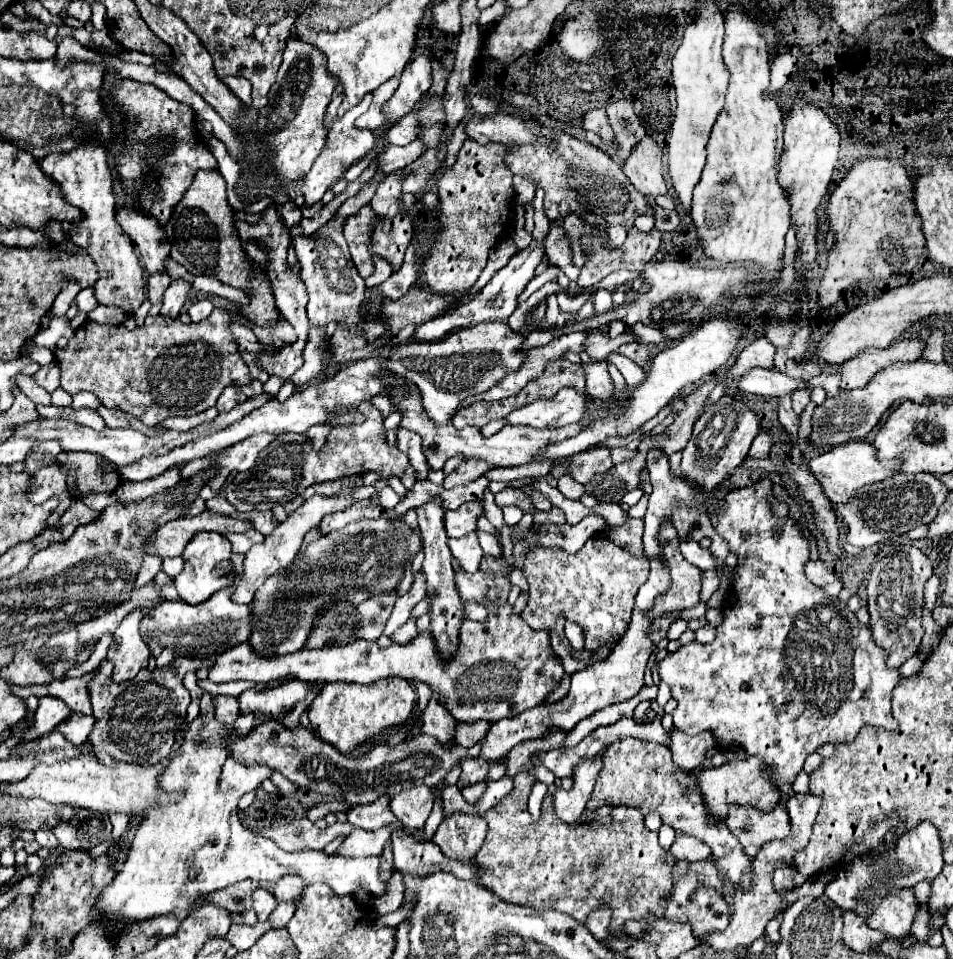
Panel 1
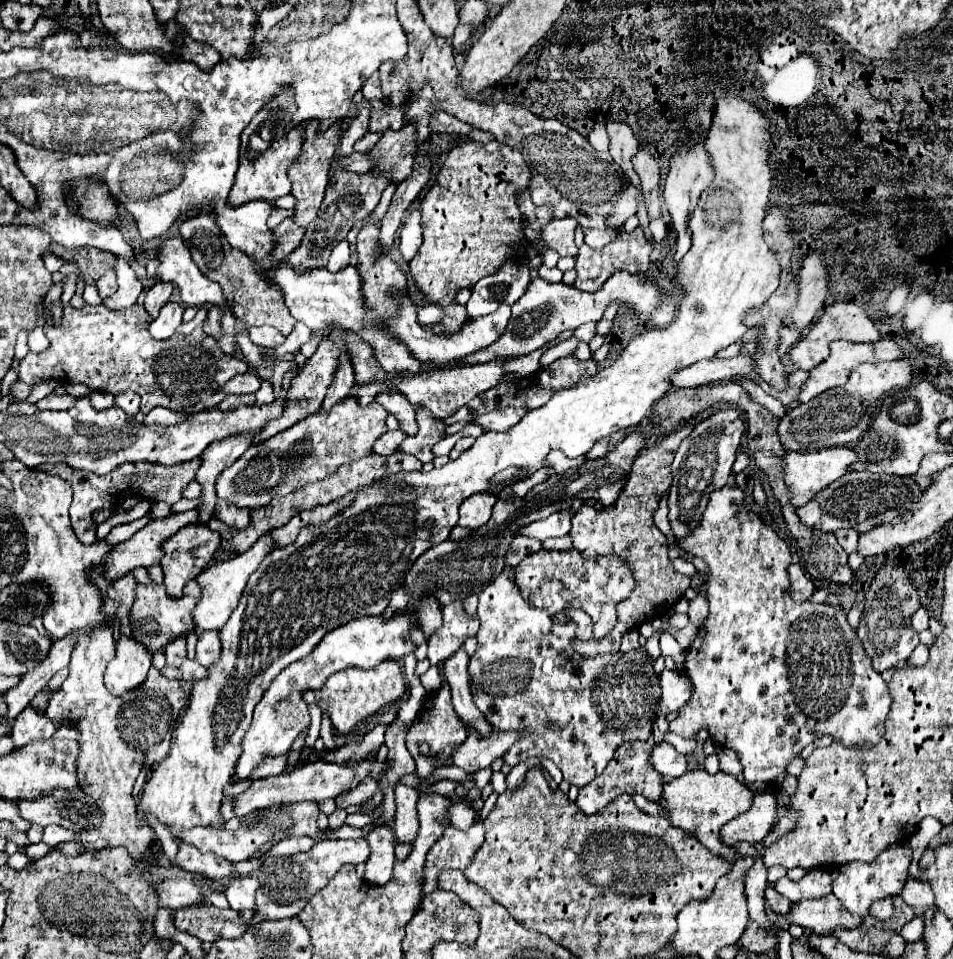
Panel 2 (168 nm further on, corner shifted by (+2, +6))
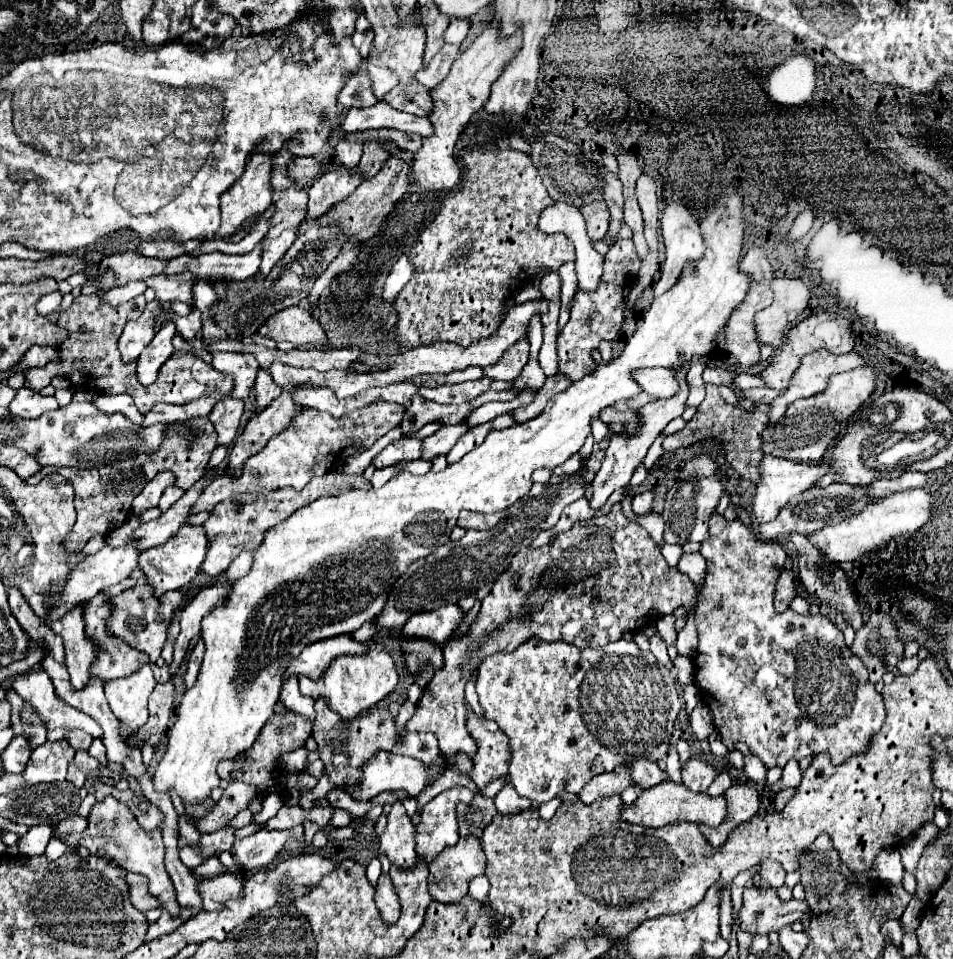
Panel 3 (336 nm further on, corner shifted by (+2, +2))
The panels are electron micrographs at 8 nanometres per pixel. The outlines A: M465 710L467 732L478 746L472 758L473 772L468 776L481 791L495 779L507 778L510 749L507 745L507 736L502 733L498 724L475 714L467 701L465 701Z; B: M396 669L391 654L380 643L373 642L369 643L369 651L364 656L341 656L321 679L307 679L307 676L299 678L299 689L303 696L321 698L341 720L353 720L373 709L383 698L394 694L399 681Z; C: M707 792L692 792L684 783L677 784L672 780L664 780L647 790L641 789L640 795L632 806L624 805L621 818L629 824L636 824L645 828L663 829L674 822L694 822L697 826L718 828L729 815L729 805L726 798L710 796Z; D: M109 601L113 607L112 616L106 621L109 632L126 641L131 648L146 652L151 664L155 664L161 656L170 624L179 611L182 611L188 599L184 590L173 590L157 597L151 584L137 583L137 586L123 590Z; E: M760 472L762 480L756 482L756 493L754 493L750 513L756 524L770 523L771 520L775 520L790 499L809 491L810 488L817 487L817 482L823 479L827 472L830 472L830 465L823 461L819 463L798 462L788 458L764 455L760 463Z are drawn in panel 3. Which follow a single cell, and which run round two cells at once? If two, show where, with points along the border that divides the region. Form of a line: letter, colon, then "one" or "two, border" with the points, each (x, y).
A: one
B: one
C: one
D: one
E: one

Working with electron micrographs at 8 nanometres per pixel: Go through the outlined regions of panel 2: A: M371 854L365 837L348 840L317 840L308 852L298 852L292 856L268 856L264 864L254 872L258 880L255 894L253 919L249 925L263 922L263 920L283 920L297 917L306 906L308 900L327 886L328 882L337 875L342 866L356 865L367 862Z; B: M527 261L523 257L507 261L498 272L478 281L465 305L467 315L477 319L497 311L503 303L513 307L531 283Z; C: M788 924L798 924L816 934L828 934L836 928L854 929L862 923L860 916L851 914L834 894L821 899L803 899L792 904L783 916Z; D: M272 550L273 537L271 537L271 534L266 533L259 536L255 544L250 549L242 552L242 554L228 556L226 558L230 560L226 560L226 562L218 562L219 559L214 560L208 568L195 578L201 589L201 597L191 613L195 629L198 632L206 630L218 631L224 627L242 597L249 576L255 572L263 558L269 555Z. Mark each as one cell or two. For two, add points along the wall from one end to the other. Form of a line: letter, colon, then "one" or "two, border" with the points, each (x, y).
A: one
B: one
C: one
D: one

